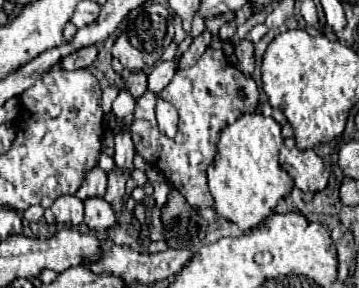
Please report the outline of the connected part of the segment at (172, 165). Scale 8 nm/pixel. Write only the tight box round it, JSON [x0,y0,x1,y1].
[130,47,258,209]

